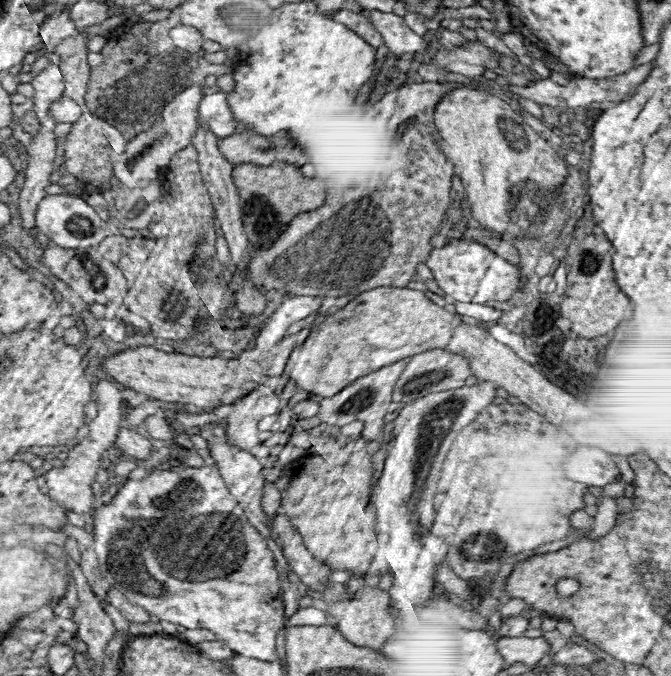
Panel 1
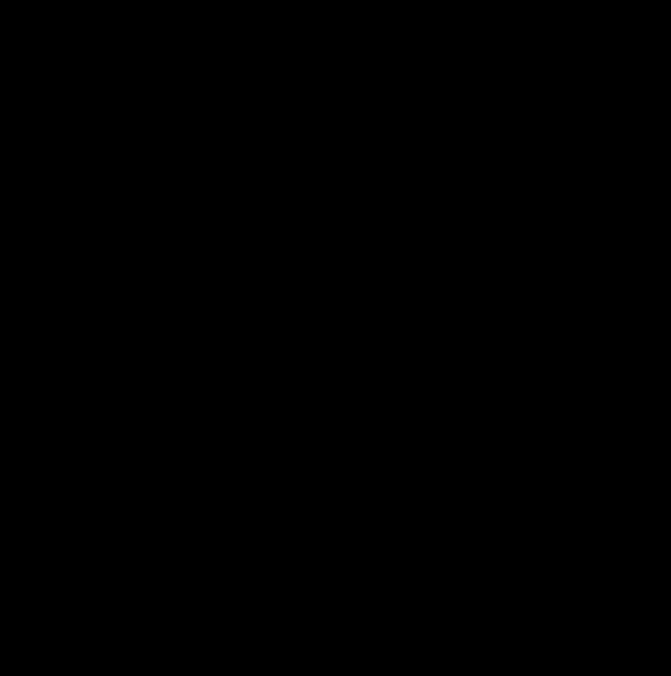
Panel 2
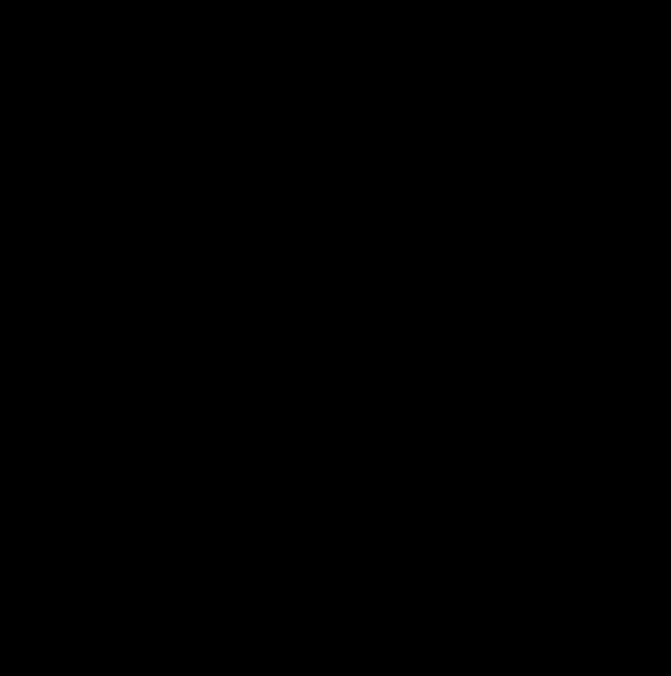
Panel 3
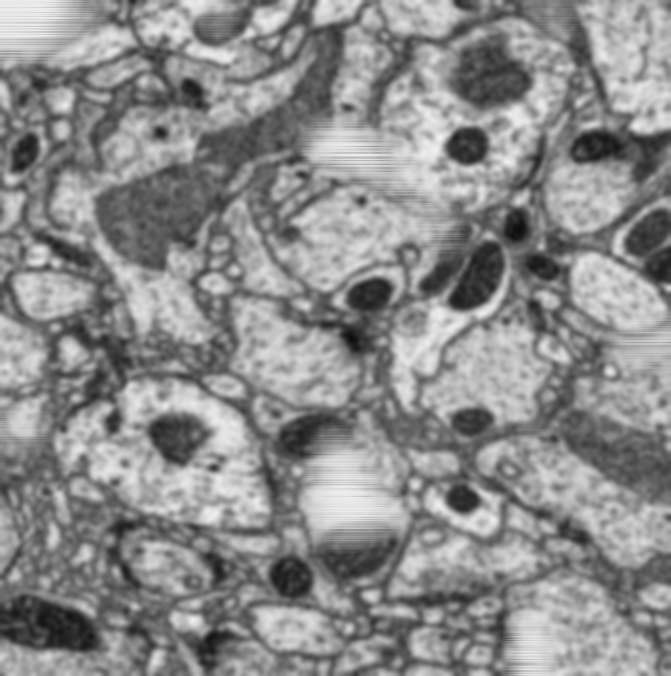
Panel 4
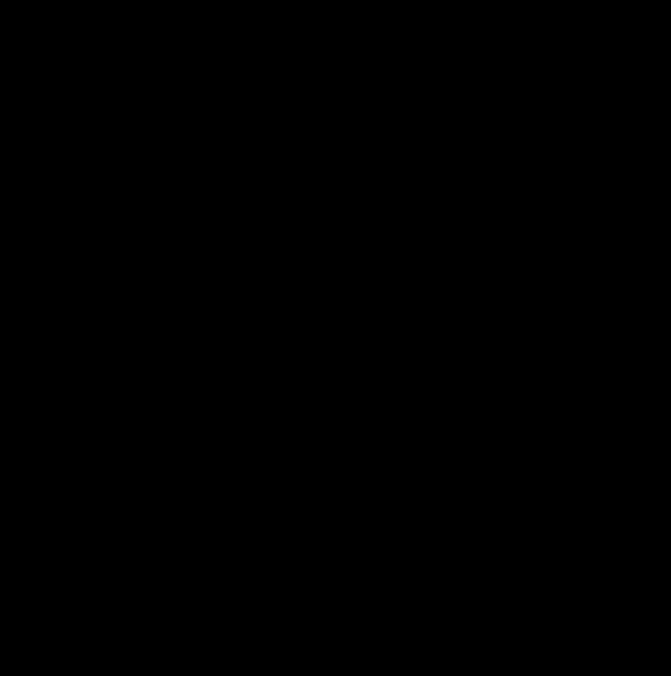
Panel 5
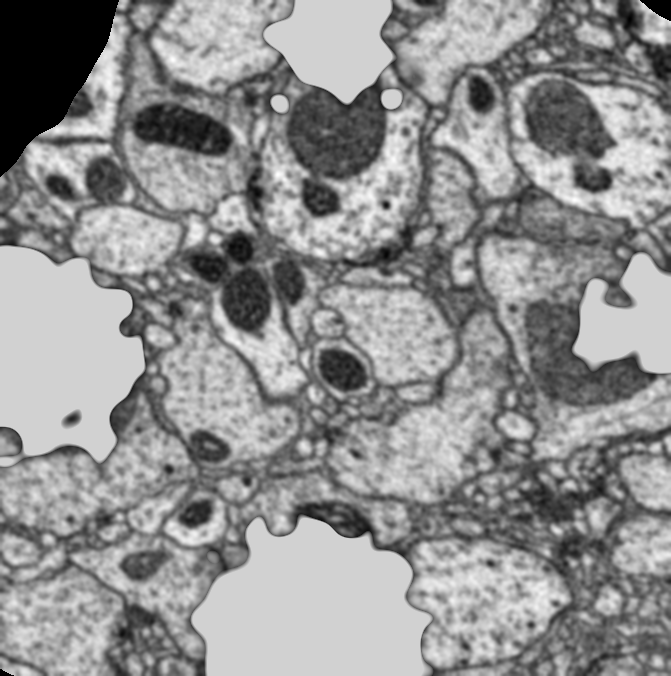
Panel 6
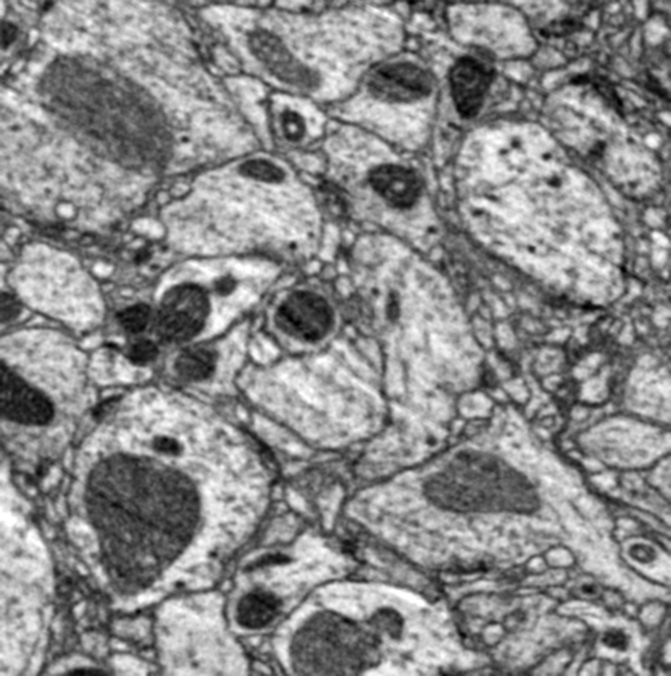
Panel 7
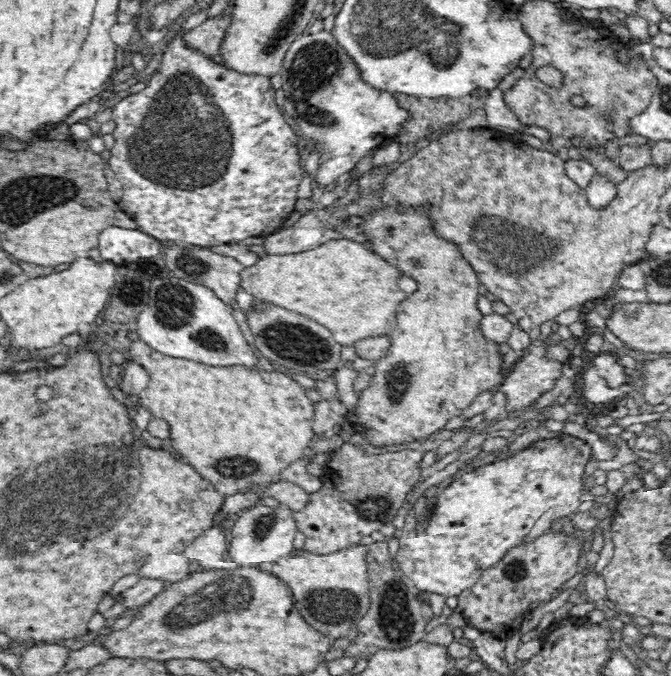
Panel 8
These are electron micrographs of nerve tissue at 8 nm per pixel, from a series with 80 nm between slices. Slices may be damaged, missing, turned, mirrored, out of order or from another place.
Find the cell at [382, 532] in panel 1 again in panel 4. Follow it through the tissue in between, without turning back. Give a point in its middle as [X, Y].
[485, 275]

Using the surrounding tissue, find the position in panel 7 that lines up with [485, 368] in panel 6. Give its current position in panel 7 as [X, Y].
[413, 428]

